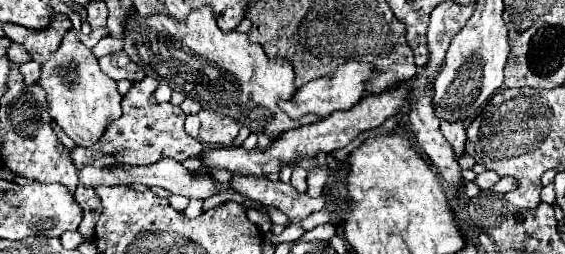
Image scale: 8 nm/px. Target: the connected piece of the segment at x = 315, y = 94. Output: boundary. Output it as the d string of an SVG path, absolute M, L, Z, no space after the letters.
M345 63L341 67L337 67L333 71L333 75L329 77L321 77L317 81L309 81L305 87L297 89L293 93L293 99L285 99L279 103L281 111L287 111L287 115L291 119L301 119L303 115L317 115L319 119L327 119L333 111L339 111L339 109L349 109L353 107L355 103L359 103L359 99L363 97L363 81L369 79L371 75L371 65L367 63Z

